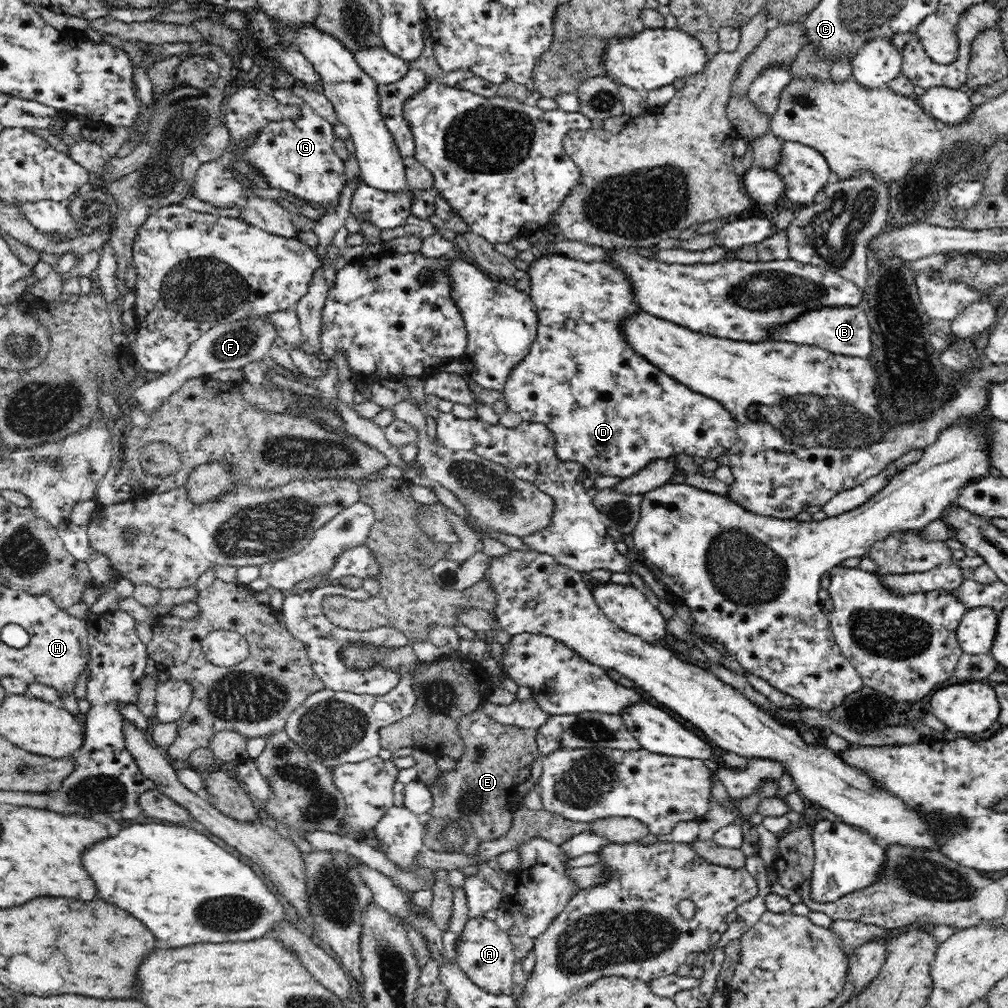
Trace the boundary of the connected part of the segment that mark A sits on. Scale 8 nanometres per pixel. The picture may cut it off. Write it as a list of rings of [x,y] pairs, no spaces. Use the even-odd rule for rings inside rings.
[[[482,916],[469,919],[459,935],[455,962],[468,978],[480,989],[489,990],[490,993],[508,993],[513,997],[512,966],[517,960],[507,931],[502,931],[495,921]]]

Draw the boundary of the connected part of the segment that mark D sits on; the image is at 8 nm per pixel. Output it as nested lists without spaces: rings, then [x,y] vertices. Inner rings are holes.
[[[547,254],[542,258],[534,258],[528,264],[527,276],[530,278],[530,292],[536,315],[538,315],[538,330],[534,342],[528,354],[517,366],[514,366],[509,379],[503,388],[504,400],[508,403],[508,408],[512,412],[519,412],[524,421],[542,423],[548,427],[555,436],[555,451],[560,460],[578,462],[585,465],[590,473],[598,472],[601,476],[618,476],[622,479],[628,478],[642,470],[648,463],[656,459],[668,459],[684,452],[689,456],[701,456],[705,459],[718,459],[721,455],[726,455],[728,450],[736,444],[738,435],[736,434],[736,421],[734,416],[723,407],[722,403],[710,397],[694,392],[689,386],[681,381],[668,376],[662,369],[644,356],[636,354],[629,347],[621,333],[621,322],[626,318],[632,318],[638,312],[644,312],[640,303],[636,301],[636,291],[630,275],[621,268],[620,265],[608,264],[606,261],[584,262],[572,260],[558,254]],[[583,312],[592,312],[592,323],[583,321]]]

